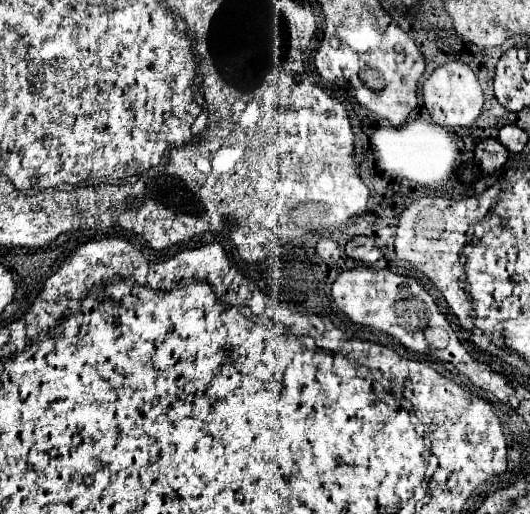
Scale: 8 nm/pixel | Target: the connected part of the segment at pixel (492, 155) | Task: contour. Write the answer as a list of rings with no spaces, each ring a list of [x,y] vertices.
[[[493,138],[481,140],[475,148],[475,162],[485,174],[499,170],[507,162],[507,156],[509,156],[509,150],[499,140],[493,140]]]

